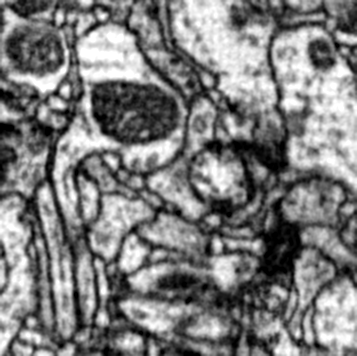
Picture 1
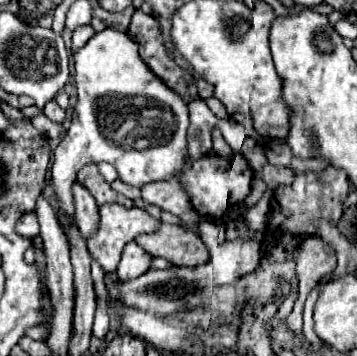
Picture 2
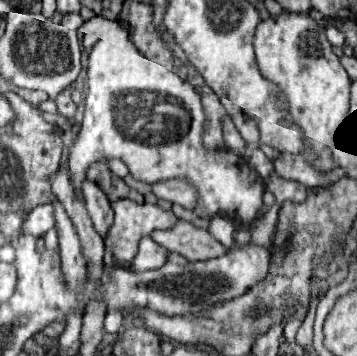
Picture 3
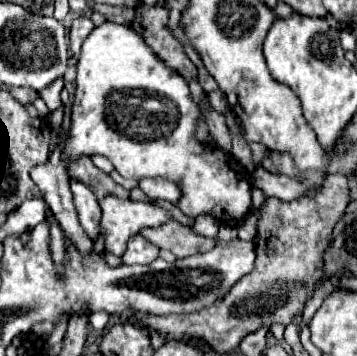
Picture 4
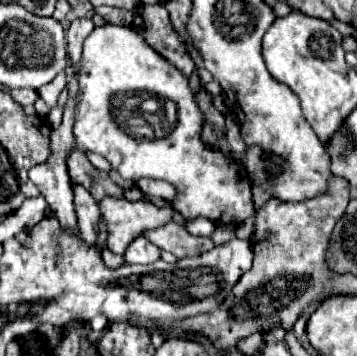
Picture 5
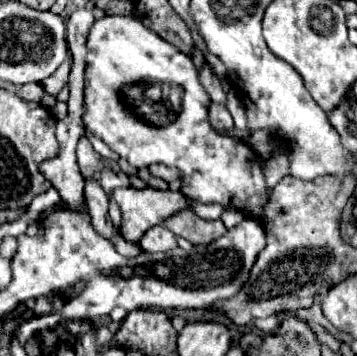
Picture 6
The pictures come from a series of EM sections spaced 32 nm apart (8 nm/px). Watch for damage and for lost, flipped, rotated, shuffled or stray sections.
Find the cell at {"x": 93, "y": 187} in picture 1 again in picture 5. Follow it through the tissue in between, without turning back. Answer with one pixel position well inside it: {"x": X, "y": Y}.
{"x": 87, "y": 209}

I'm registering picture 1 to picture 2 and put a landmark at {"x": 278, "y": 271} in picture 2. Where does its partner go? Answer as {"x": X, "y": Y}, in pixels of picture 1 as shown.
{"x": 277, "y": 280}

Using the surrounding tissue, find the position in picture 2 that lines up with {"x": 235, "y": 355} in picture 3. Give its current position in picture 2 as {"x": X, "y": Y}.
{"x": 224, "y": 342}

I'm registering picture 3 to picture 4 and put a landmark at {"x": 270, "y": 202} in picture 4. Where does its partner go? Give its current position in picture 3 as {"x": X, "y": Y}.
{"x": 282, "y": 206}

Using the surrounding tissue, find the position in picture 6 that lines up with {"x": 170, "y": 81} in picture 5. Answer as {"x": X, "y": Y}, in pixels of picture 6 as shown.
{"x": 174, "y": 67}

